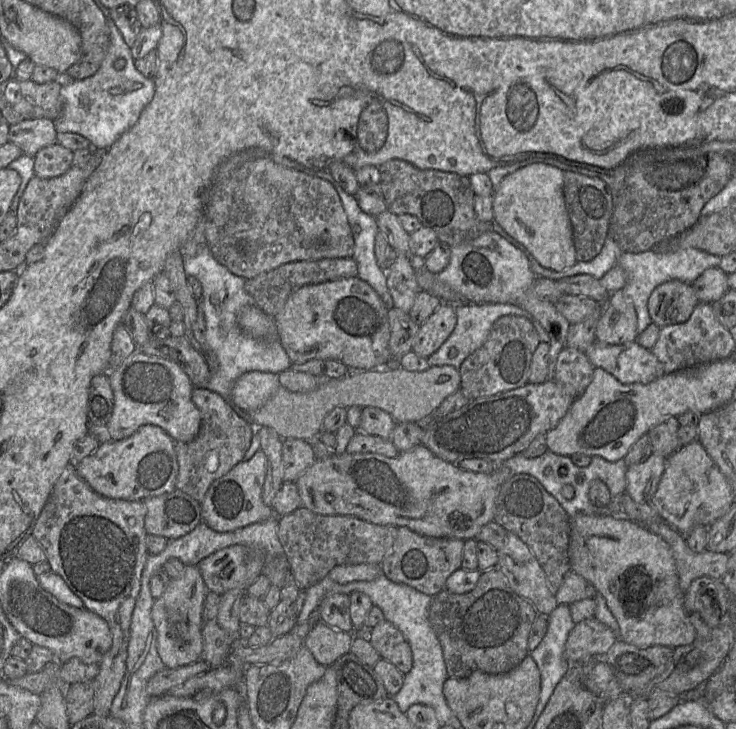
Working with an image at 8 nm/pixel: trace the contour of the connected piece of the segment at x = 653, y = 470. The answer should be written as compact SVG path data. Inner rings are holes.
M653 452L646 461L628 466L625 493L635 502L649 502L657 490L666 462L666 457Z

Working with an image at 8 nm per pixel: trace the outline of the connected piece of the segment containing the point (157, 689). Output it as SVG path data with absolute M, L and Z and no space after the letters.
M203 659L178 668L165 667L149 679L147 692L151 697L164 695L172 688L183 685L188 679L204 675L211 669Z

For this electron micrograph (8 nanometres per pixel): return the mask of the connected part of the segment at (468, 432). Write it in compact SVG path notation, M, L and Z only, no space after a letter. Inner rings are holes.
M547 379L540 384L527 383L519 388L497 393L493 396L470 400L459 410L433 419L424 427L422 445L437 457L457 464L463 459L490 460L496 465L521 454L540 434L546 434L566 415L575 399L567 395L555 380Z

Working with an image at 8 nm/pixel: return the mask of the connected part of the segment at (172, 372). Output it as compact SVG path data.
M140 351L125 359L118 367L108 369L113 391L113 412L107 427L113 441L121 441L141 426L156 425L175 442L190 442L201 427L201 414L192 401L193 384L175 362Z

